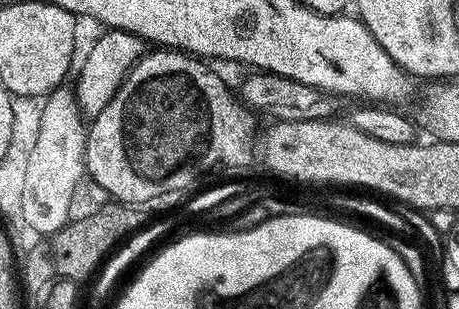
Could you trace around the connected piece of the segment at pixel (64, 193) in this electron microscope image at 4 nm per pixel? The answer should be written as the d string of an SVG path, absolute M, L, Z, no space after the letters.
M61 85L47 96L38 143L29 156L23 194L18 198L21 221L44 235L56 232L70 221L72 199L86 173L84 161L87 128L85 122L82 122L75 92L69 86Z

